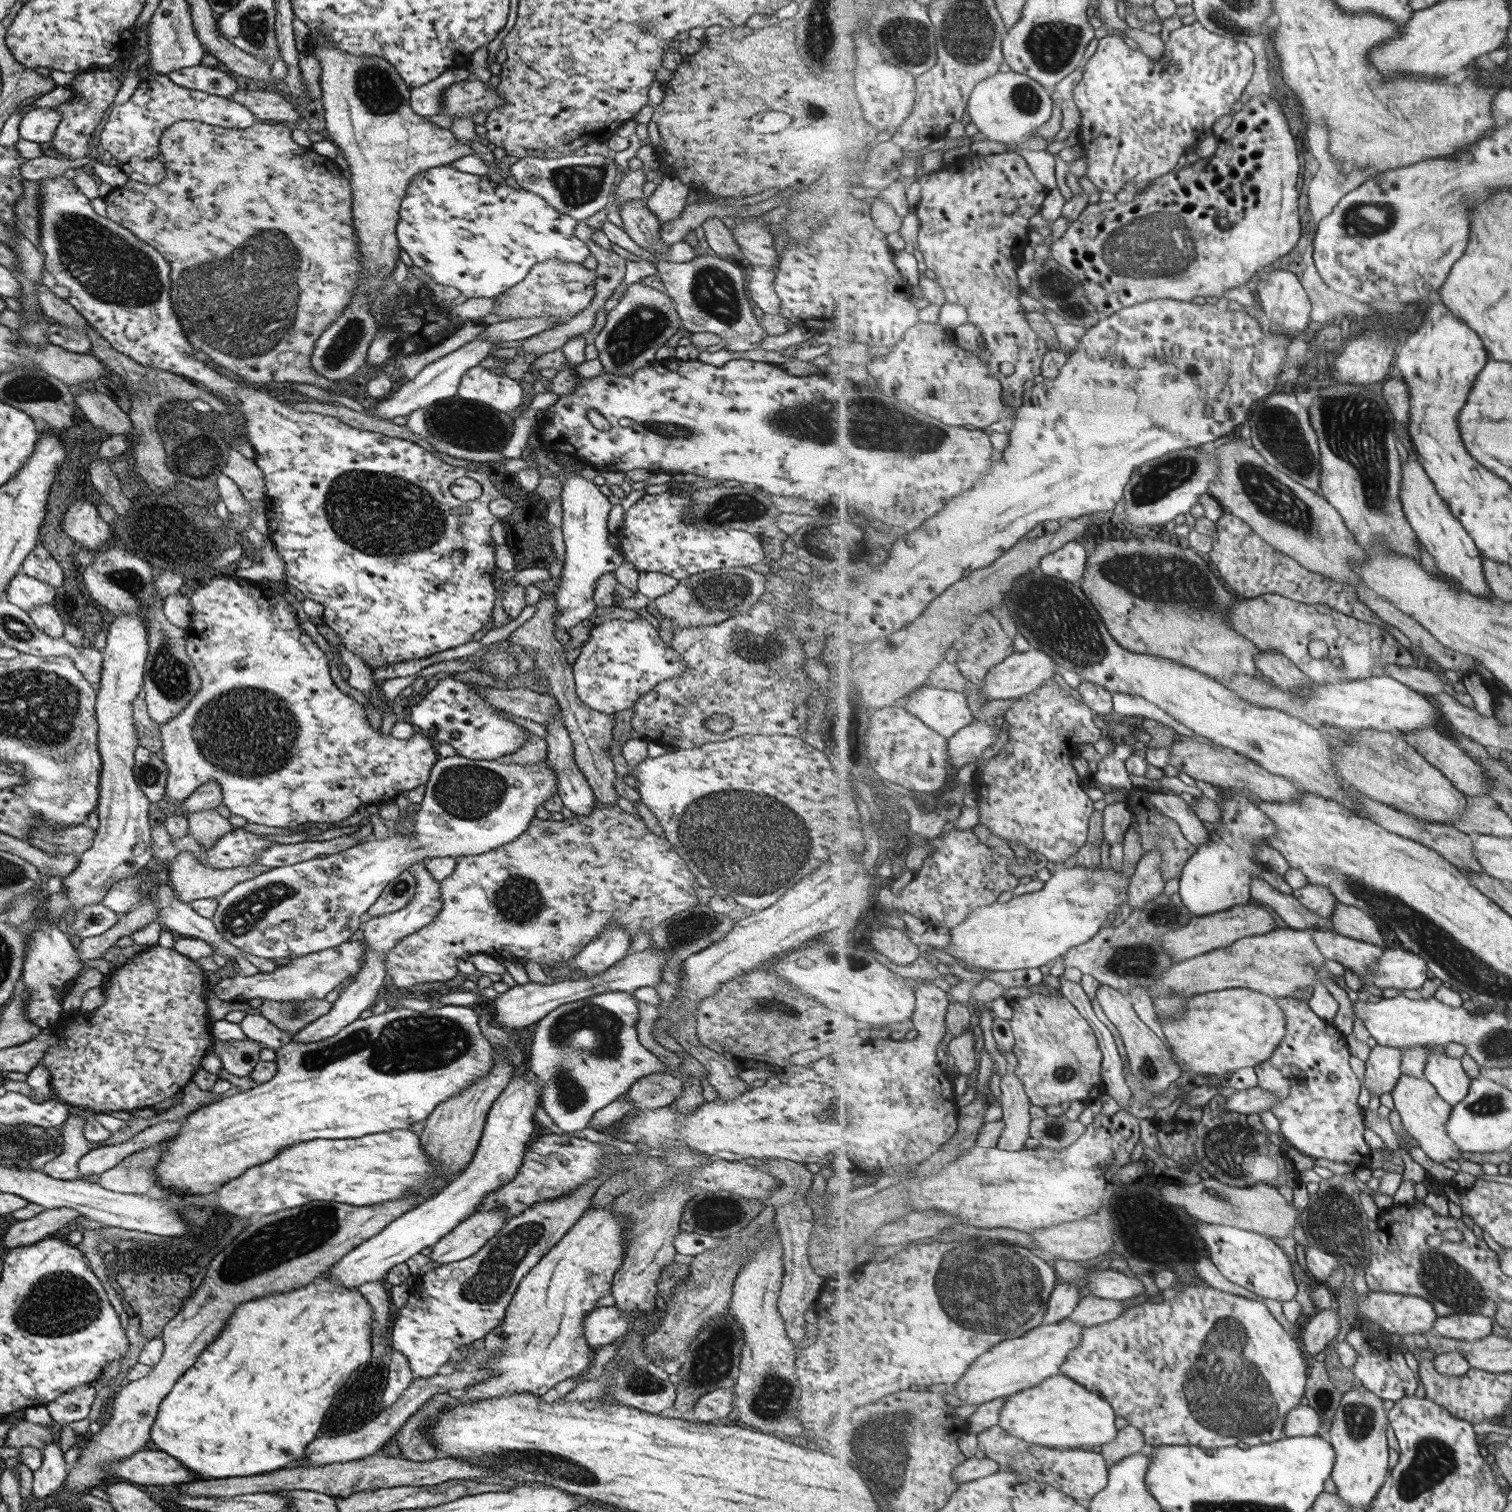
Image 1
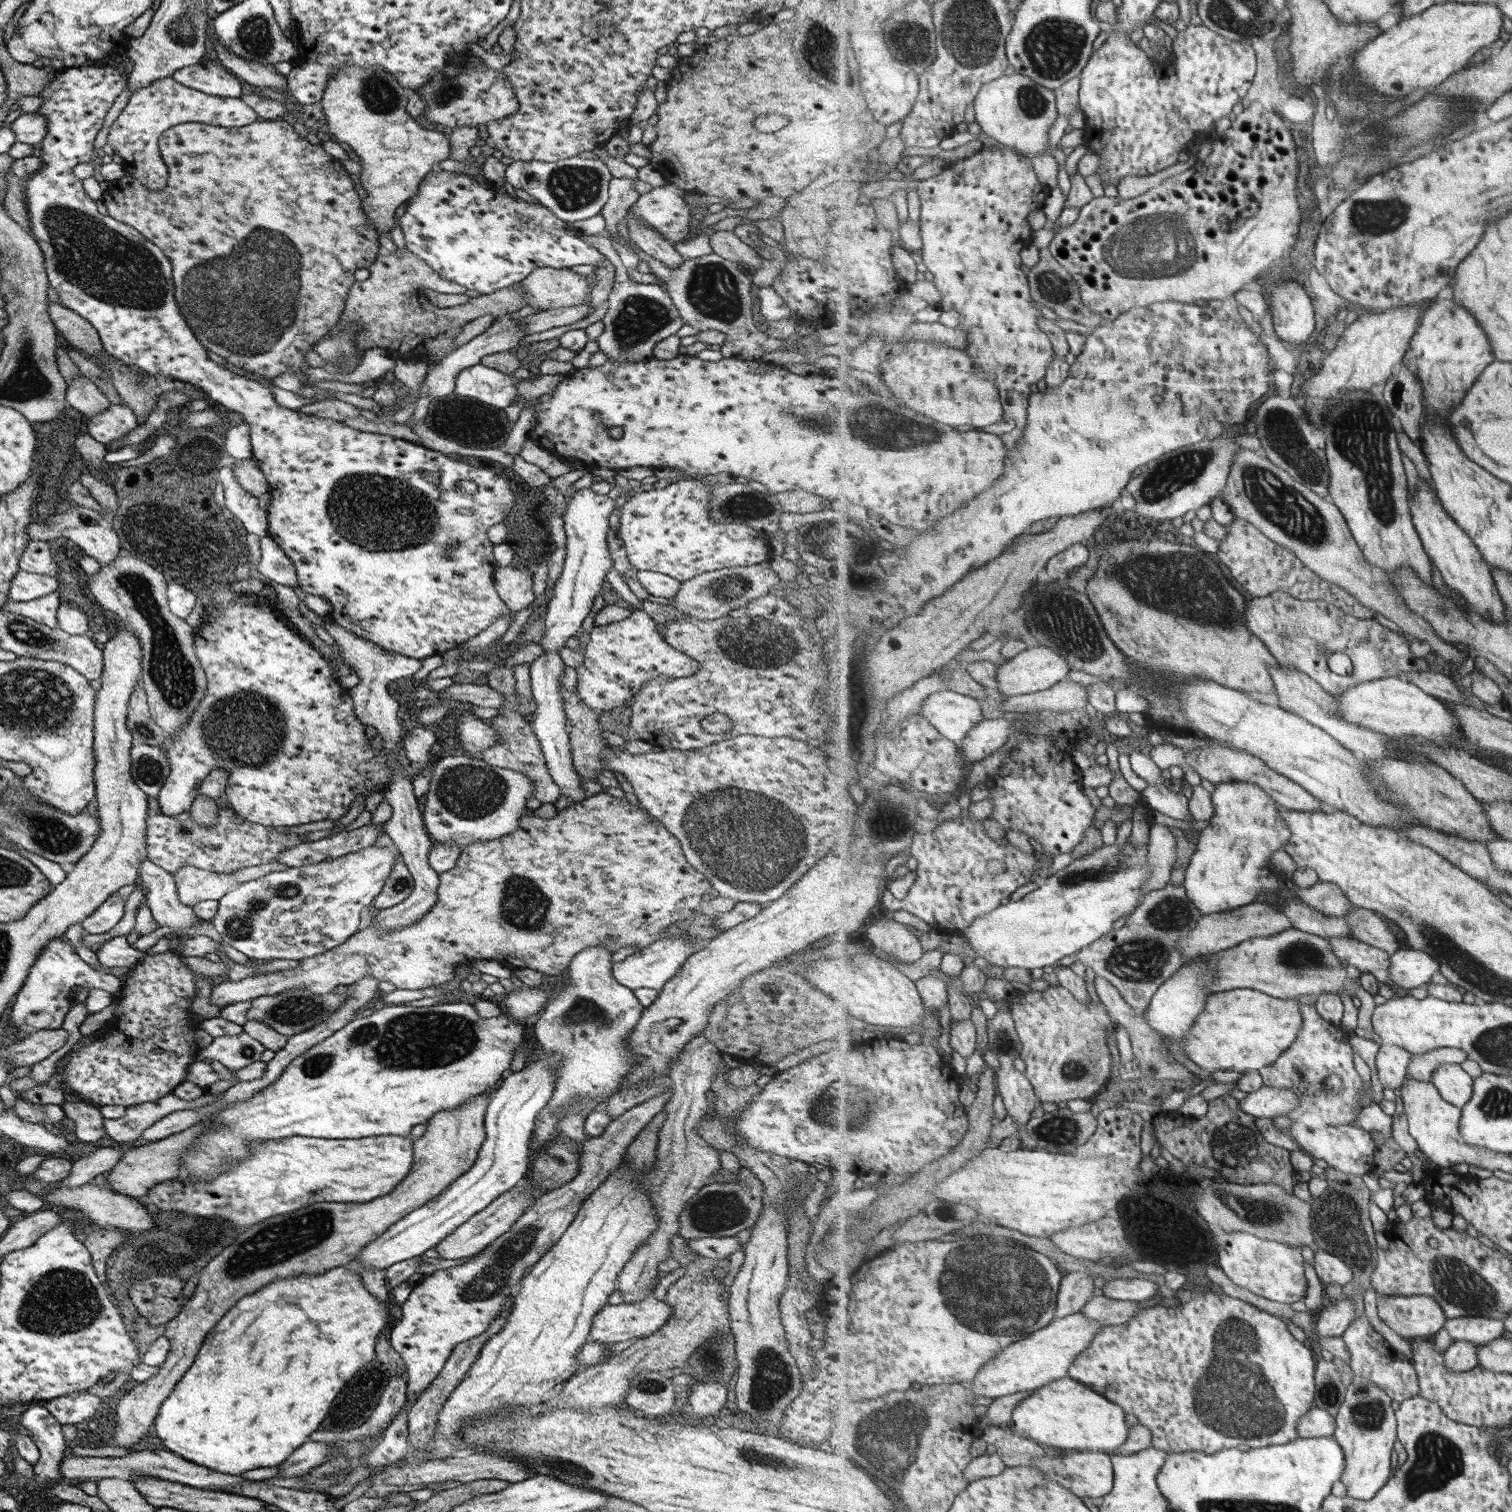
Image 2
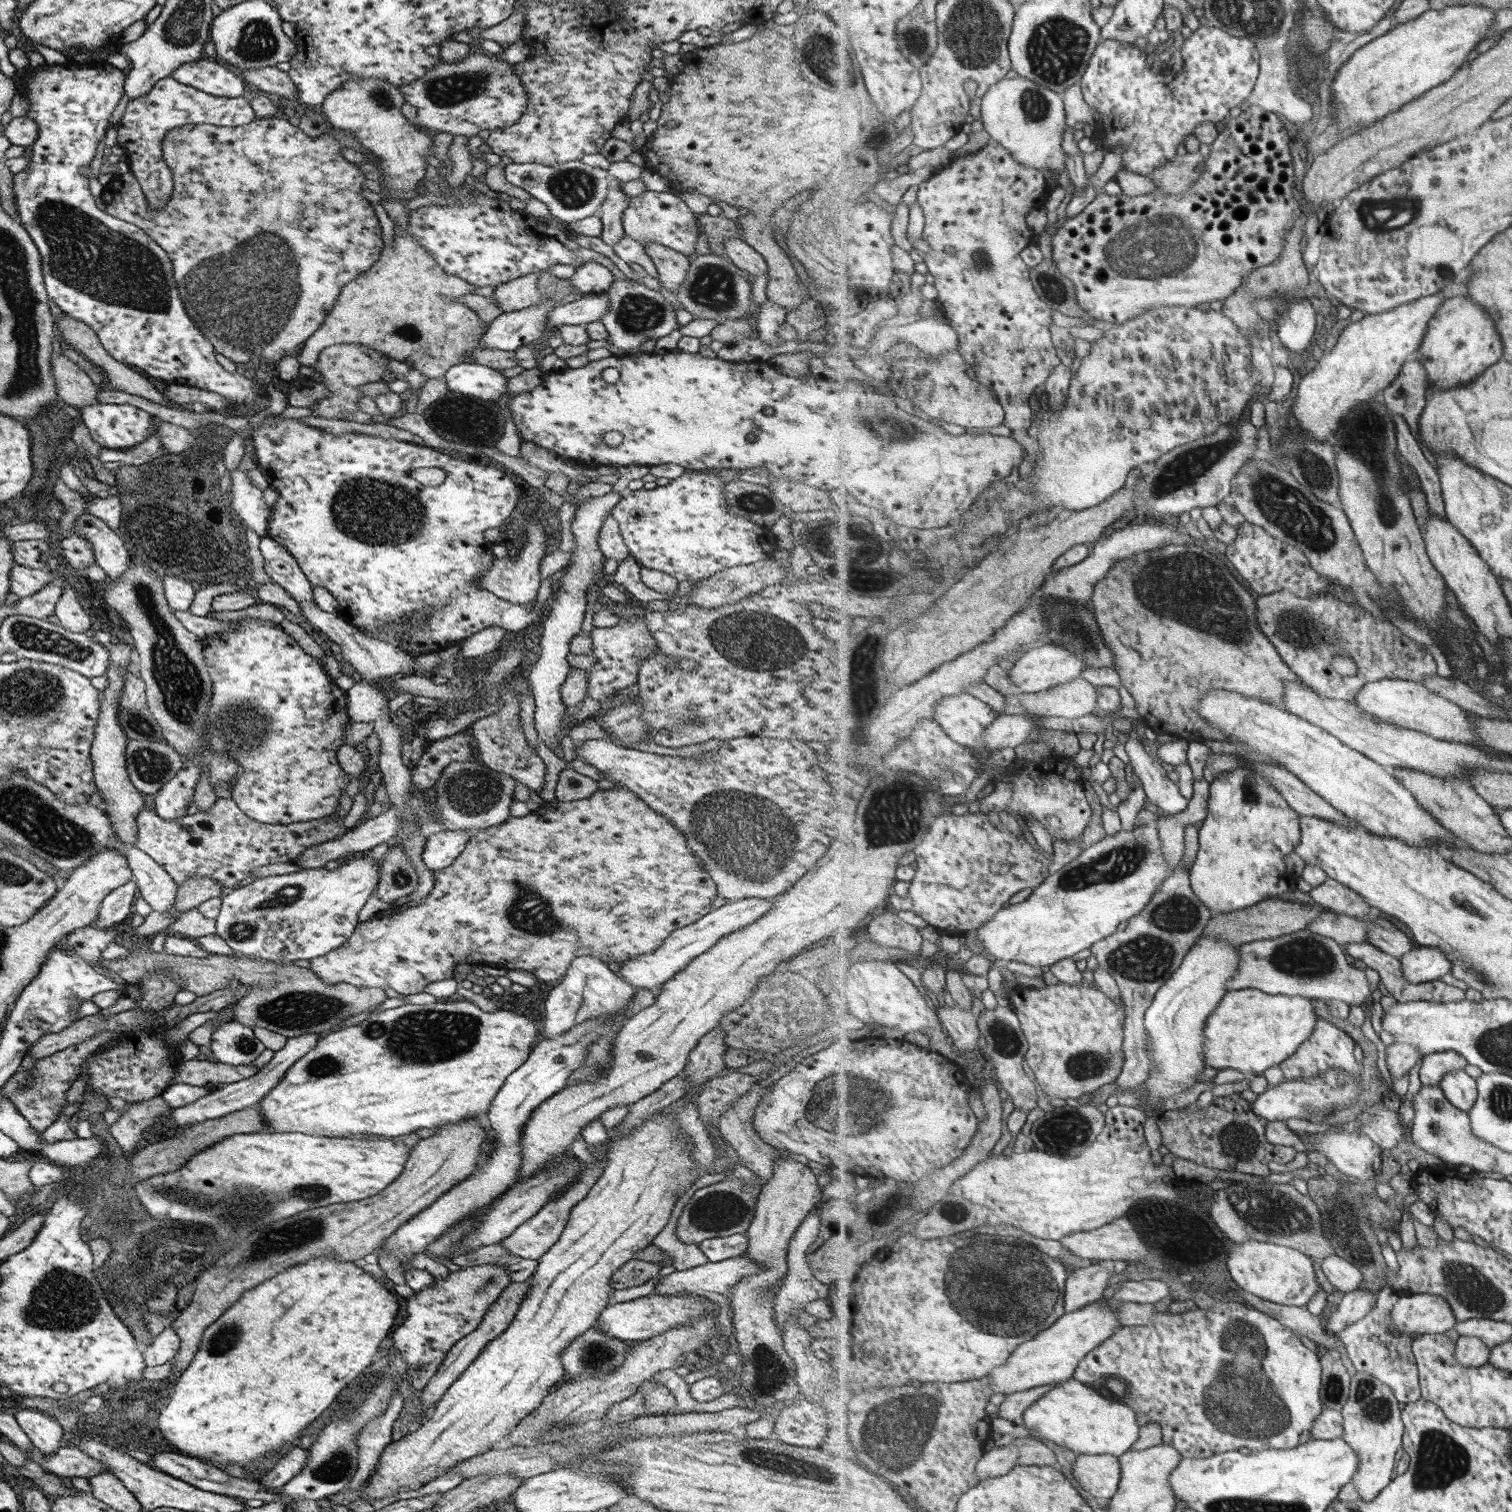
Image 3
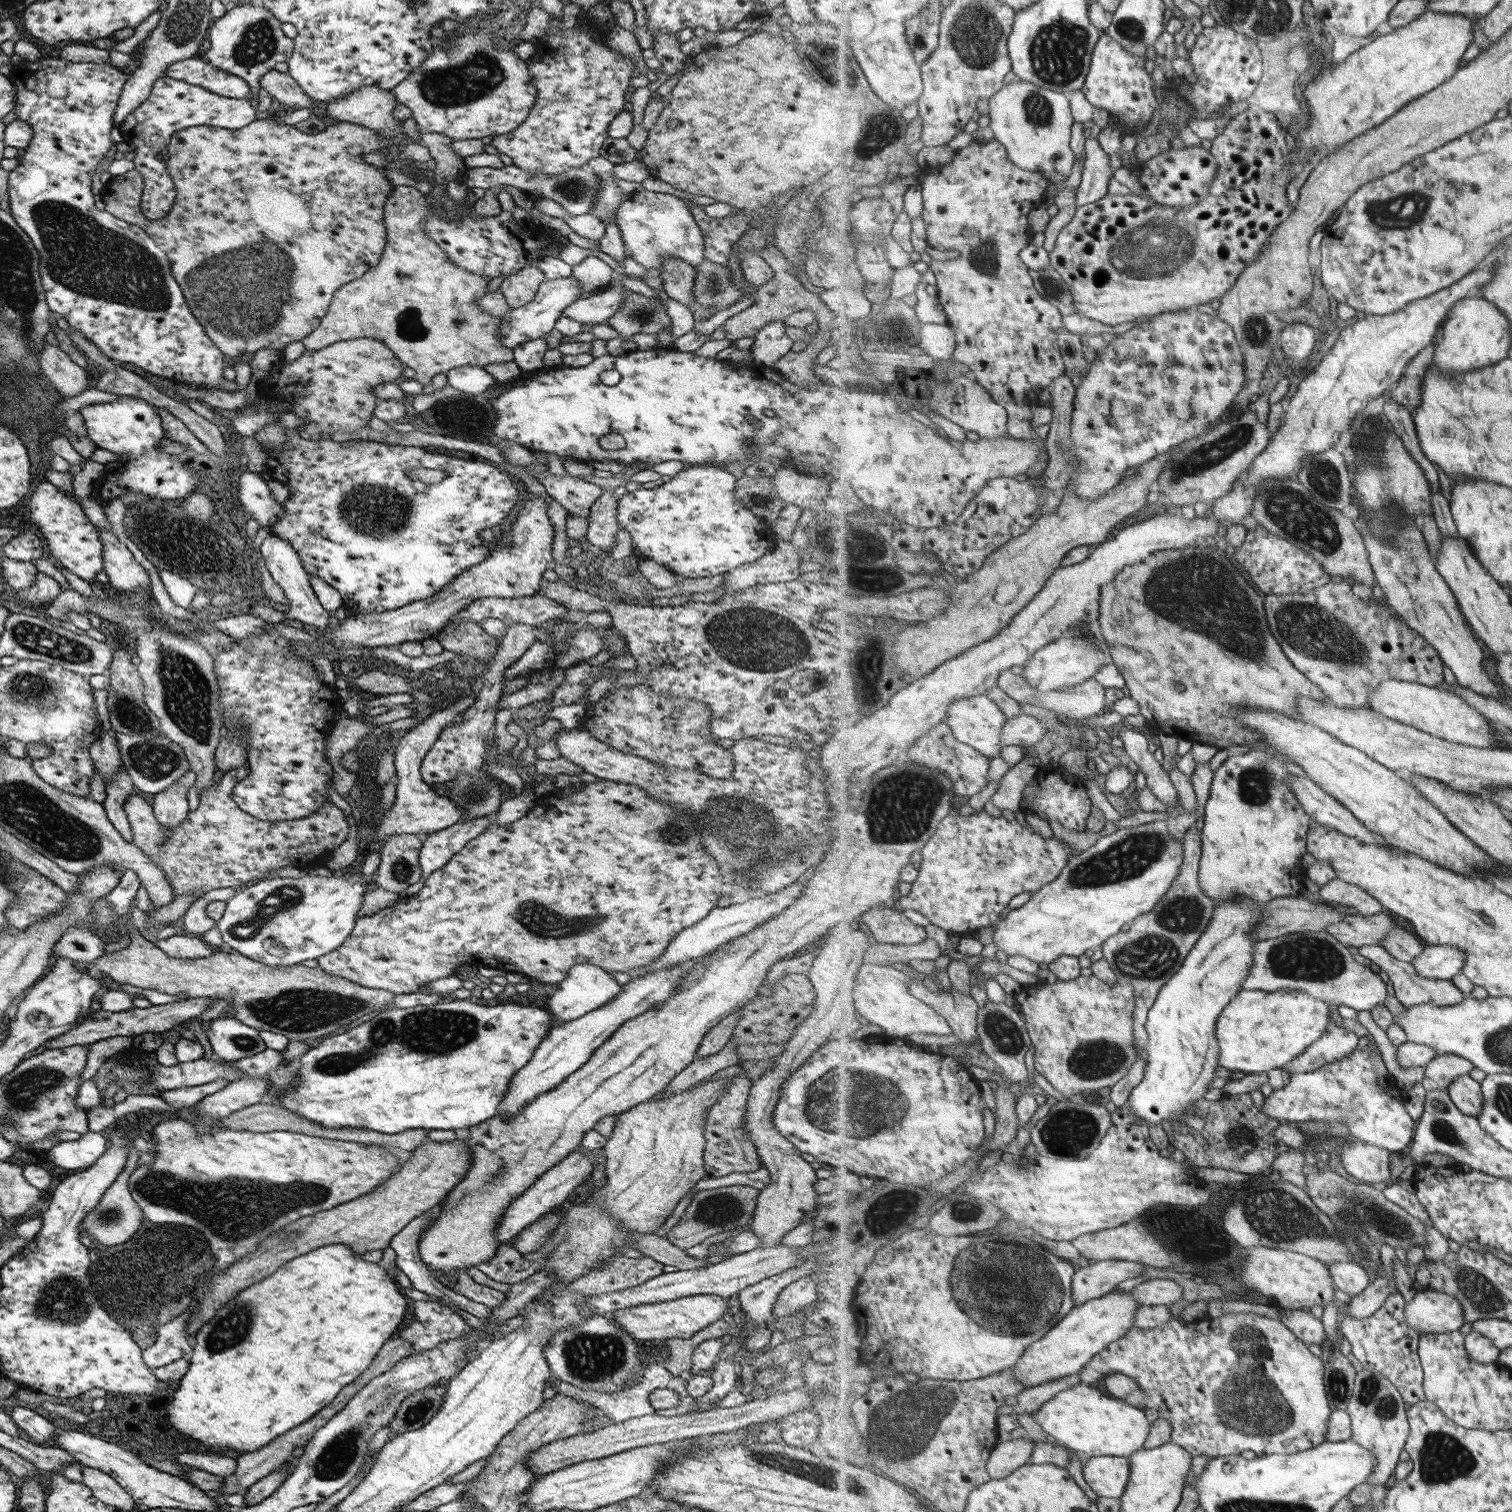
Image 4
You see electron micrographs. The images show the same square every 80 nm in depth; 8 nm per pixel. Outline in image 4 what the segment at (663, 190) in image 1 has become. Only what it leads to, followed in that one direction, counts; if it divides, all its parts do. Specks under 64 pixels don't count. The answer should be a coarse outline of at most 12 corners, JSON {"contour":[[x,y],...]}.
{"contour":[[668,193],[624,197],[614,222],[631,258],[657,275],[666,256],[697,266],[704,242]]}

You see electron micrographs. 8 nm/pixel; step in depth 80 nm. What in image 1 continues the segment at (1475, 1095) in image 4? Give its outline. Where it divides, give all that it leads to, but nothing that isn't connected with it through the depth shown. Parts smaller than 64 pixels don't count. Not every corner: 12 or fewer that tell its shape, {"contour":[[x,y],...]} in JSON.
{"contour":[[1429,1047],[1425,1078],[1453,1107],[1469,1095],[1473,1079],[1459,1058]]}

